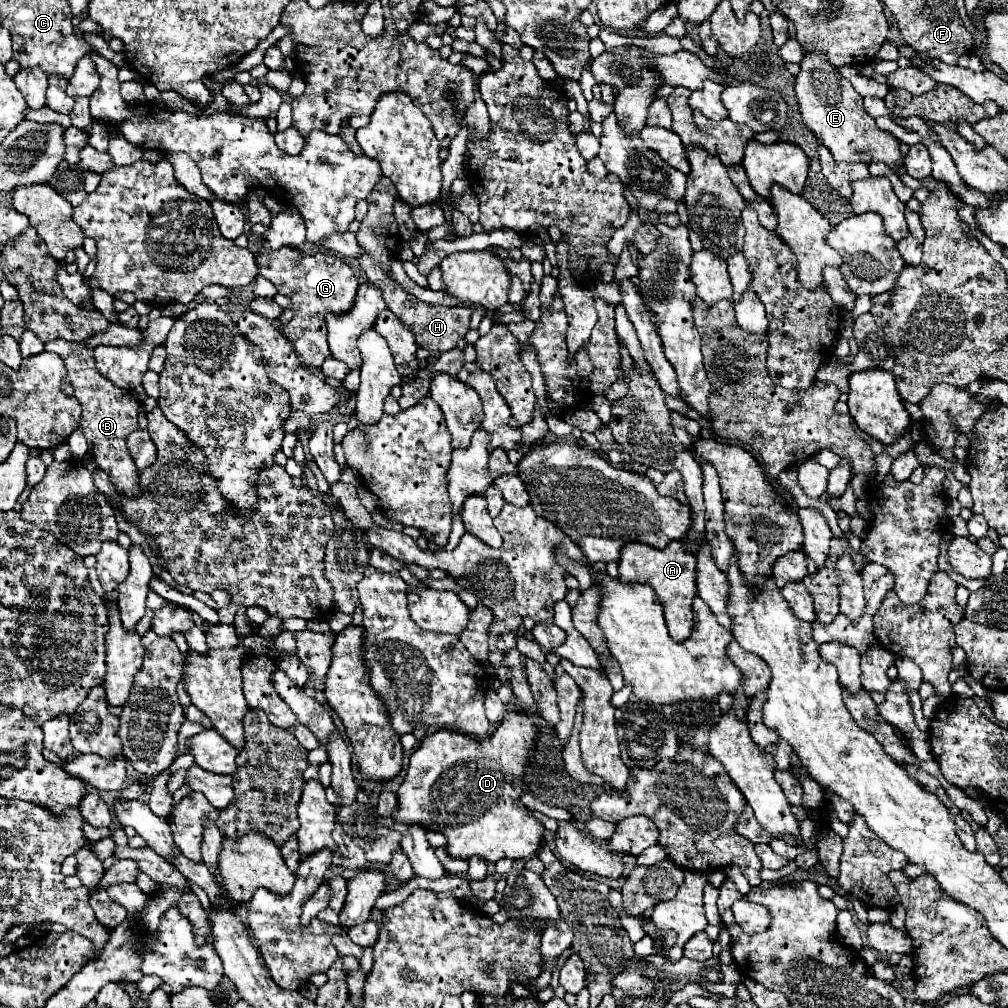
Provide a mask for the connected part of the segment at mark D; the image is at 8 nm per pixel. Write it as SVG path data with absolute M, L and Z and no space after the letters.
M507 713L499 727L483 739L471 739L449 729L427 735L409 759L405 781L397 791L399 807L393 813L393 819L399 823L417 823L425 829L443 833L447 837L446 850L455 859L479 855L485 861L497 863L503 857L527 859L535 855L543 841L545 827L529 815L519 799L519 789L525 789L525 763L533 759L537 737L539 729L525 713Z

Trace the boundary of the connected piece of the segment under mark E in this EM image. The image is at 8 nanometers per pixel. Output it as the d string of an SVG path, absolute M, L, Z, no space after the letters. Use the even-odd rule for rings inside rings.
M805 53L799 67L801 71L795 77L799 111L805 125L833 153L835 161L883 161L891 169L897 169L901 159L899 141L891 133L877 129L875 119L863 109L863 97L839 73L839 69L833 67L823 53Z

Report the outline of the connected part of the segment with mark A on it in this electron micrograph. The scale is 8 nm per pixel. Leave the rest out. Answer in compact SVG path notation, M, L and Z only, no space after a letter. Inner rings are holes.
M673 541L671 545L667 545L667 549L651 549L649 545L643 545L643 543L627 543L621 549L619 579L625 583L651 585L657 597L661 597L669 635L675 641L685 641L691 635L691 627L693 627L691 603L697 597L695 557L679 541Z

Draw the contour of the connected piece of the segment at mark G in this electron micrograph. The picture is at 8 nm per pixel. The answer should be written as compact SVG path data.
M259 247L257 267L261 277L269 279L281 295L291 299L291 309L295 317L283 327L283 335L293 343L295 351L307 367L321 367L327 355L331 355L323 317L327 317L327 313L345 313L355 299L359 287L351 267L335 253L319 251L315 255L303 255L289 247L281 247L277 251L267 251L265 247Z

